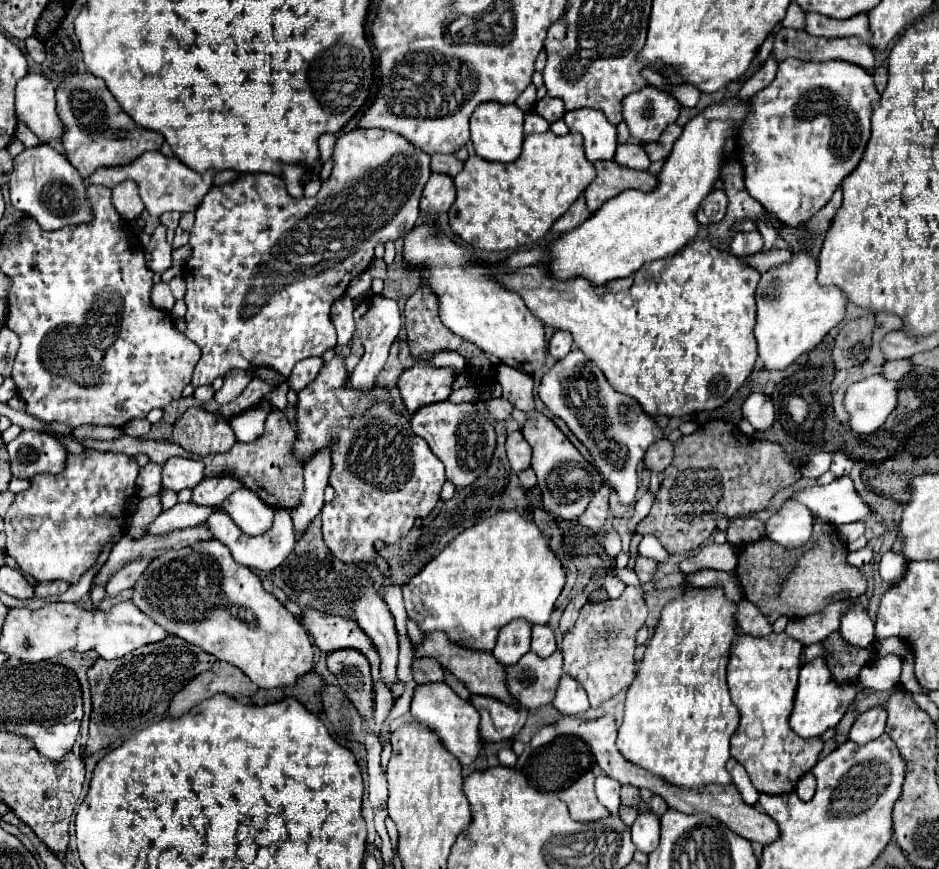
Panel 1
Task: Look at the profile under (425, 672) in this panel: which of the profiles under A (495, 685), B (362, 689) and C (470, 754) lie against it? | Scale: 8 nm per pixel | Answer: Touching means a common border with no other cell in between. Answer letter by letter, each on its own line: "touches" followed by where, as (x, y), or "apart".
A: touches (432, 659)
B: apart
C: touches (431, 682)

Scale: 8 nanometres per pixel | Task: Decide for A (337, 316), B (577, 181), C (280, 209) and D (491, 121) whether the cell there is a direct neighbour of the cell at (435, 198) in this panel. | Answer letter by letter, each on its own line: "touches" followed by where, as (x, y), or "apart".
A: apart
B: touches (455, 194)
C: touches (422, 191)
D: apart

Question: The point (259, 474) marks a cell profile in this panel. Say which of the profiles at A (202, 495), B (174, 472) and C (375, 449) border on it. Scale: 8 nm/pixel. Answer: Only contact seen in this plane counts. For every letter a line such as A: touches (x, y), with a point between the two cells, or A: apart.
A: touches (226, 474)
B: touches (203, 463)
C: touches (293, 448)

